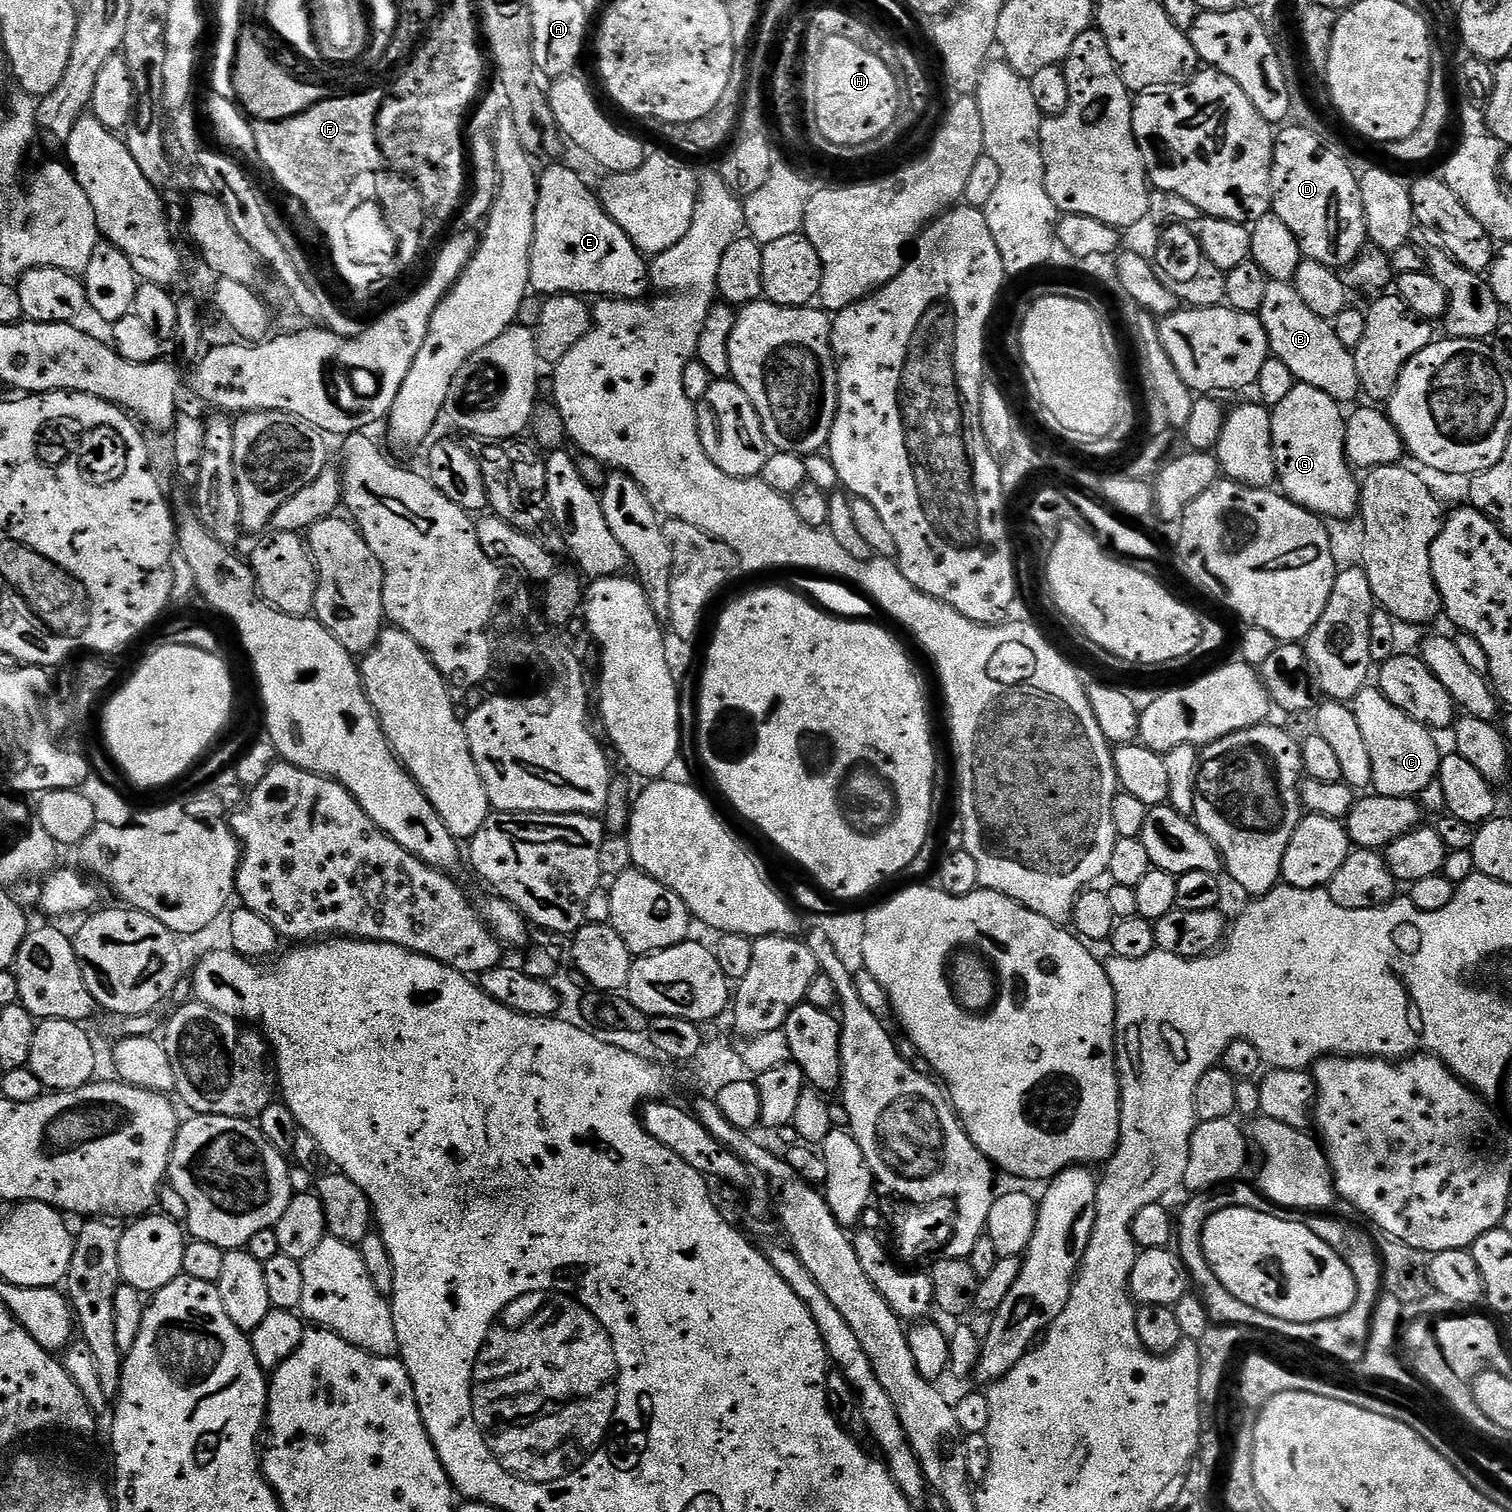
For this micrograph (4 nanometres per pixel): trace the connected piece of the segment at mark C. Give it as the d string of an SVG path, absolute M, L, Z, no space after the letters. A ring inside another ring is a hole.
M1376 686L1362 689L1350 707L1354 718L1358 718L1362 738L1370 750L1375 795L1419 797L1420 791L1437 779L1440 770L1442 752L1436 749L1436 740L1432 737L1435 735L1425 725L1398 710L1398 706L1387 700Z

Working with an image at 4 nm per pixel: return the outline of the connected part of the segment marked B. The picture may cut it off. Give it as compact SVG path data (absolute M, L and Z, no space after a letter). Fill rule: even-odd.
M1269 280L1266 298L1258 313L1268 335L1268 346L1273 357L1286 364L1296 382L1309 384L1322 394L1330 394L1337 402L1352 400L1361 395L1358 366L1353 349L1342 346L1338 334L1329 321L1323 320L1298 294L1295 283Z

